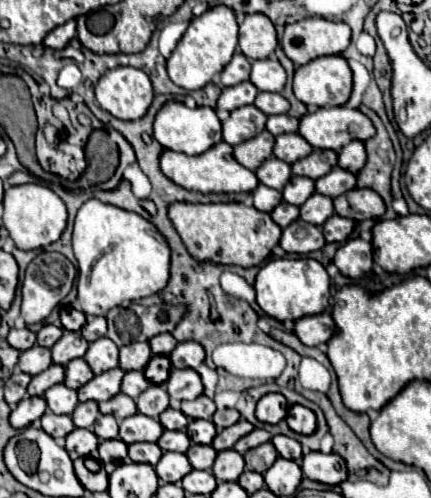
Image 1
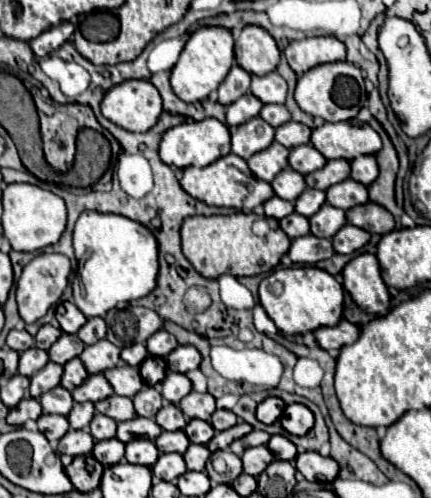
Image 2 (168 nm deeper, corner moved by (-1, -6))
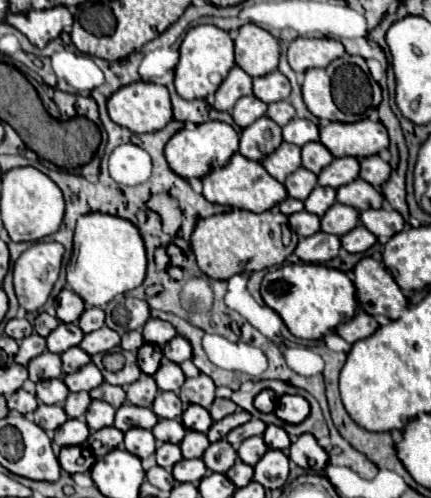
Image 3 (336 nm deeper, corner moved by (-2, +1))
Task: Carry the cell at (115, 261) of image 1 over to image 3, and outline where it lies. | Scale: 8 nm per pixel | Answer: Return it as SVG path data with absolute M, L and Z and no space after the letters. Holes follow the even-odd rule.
M89 212L79 216L75 228L75 252L73 270L67 272L67 284L77 292L87 306L105 306L117 294L129 292L145 280L147 274L147 252L139 228L119 216Z

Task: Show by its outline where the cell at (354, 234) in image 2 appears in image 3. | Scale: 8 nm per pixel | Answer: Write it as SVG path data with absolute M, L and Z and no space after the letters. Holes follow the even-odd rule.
M357 224L351 232L347 232L345 236L341 236L341 246L347 252L365 252L375 242L377 242L377 238L363 224Z

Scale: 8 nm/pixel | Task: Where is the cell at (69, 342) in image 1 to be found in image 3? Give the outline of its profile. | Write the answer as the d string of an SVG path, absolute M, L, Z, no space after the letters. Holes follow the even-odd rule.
M61 322L49 336L47 336L47 350L55 352L55 354L63 354L65 350L79 346L83 338L81 328L73 322L73 324L65 324Z

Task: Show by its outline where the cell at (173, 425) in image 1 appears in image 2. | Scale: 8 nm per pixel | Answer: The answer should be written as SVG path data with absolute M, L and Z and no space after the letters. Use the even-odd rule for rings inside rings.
M166 405L156 413L156 423L164 429L164 431L180 431L186 427L186 419L182 415L182 411L176 405Z

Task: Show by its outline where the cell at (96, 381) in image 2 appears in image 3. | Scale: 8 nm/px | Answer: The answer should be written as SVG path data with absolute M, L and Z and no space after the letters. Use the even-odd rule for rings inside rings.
M89 362L89 364L87 364L85 368L81 368L79 372L67 374L67 376L65 376L65 384L67 384L67 388L69 388L71 392L81 392L81 390L89 392L89 390L93 390L93 388L97 388L97 386L103 384L103 376L101 376L99 368L97 368L93 362Z

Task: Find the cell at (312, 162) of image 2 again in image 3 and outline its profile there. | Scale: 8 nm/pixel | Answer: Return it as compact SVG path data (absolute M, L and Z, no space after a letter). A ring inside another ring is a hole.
M309 142L301 148L301 158L303 158L303 168L319 174L331 160L331 152L321 144L321 142Z

